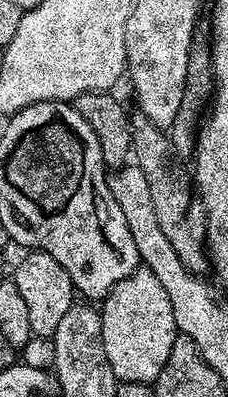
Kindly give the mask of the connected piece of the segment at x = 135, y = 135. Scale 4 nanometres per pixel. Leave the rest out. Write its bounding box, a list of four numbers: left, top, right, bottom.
[131,111,209,275]

